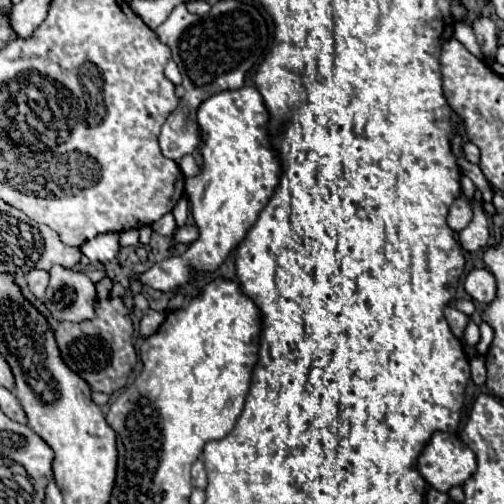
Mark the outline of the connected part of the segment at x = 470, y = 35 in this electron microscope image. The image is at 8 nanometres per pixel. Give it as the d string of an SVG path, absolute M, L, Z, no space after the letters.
M460 20L458 24L456 24L456 28L454 28L454 38L456 40L460 40L474 56L478 56L478 58L482 58L482 52L480 52L480 46L478 46L478 42L476 42L476 36L474 36L474 32L472 32L472 26L468 24L468 22L464 22L464 20Z

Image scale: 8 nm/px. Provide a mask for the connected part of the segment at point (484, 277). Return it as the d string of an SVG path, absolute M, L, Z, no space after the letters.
M474 268L464 282L466 292L472 296L472 300L480 304L488 304L496 296L496 280L490 270L486 268Z

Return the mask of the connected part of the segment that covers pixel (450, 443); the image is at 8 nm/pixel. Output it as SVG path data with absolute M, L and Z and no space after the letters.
M434 432L418 458L418 472L430 486L448 492L476 472L476 456L456 434Z

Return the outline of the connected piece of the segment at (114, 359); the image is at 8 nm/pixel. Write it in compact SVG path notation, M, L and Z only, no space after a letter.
M120 296L96 300L94 308L96 308L96 316L92 320L60 322L60 326L56 328L56 340L62 352L62 360L78 376L82 376L92 390L114 394L120 388L124 388L136 364L136 350L132 346L134 322L130 318L130 308Z

